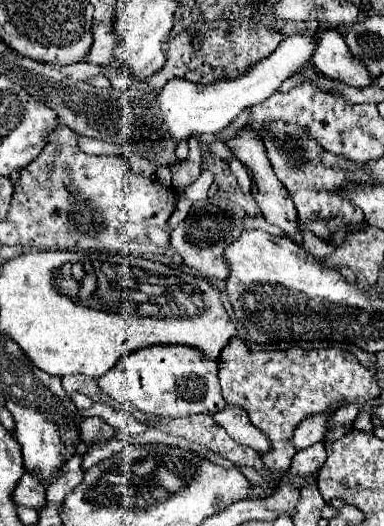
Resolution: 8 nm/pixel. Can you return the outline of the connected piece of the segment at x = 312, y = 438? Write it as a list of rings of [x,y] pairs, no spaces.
[[[314,414],[312,418],[306,418],[296,430],[294,430],[294,436],[290,440],[290,444],[296,448],[296,450],[304,450],[316,442],[322,442],[324,440],[324,418],[328,418],[328,414]]]

